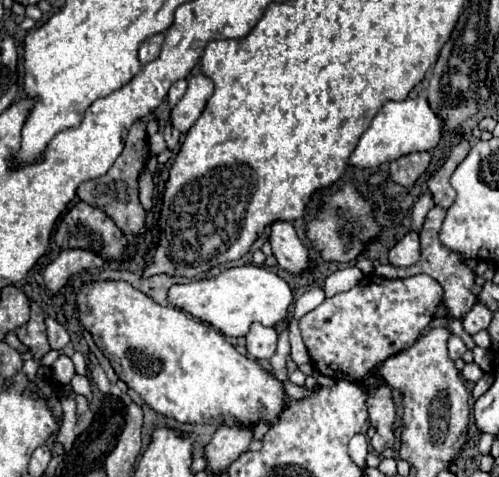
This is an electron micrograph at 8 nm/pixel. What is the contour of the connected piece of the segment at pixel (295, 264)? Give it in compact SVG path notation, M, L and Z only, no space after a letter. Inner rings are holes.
M274 222L270 226L270 244L280 268L288 274L300 274L316 268L310 258L310 250L296 236L296 230L290 222Z

